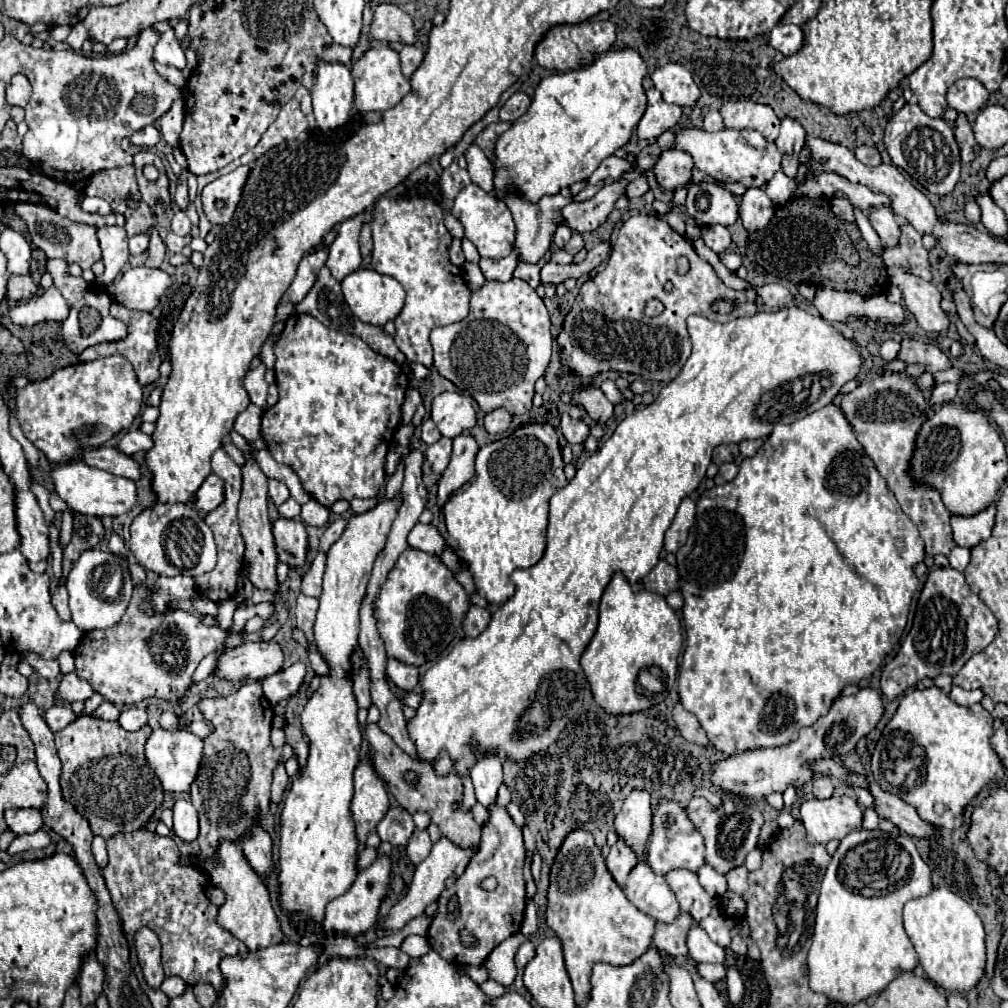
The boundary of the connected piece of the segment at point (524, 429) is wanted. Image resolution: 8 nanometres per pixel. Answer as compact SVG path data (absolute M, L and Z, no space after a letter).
M524 423L510 435L480 447L476 455L476 475L448 497L444 503L444 519L448 535L454 543L452 547L466 561L478 587L478 595L488 603L506 603L514 593L514 583L510 581L512 571L532 567L542 559L546 549L548 501L566 483L558 435L550 423Z

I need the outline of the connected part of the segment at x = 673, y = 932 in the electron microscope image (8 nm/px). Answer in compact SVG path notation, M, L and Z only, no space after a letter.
M684 911L674 919L674 923L656 923L652 945L670 953L672 957L684 957L688 953L686 935L692 925L694 925L692 915Z

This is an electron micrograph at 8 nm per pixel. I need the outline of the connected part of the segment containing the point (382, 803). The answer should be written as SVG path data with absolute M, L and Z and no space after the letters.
M364 757L354 771L354 797L350 803L352 819L356 823L358 853L364 851L368 833L372 833L374 827L382 821L388 807L390 801L384 781L372 773L372 765L368 765L368 757Z

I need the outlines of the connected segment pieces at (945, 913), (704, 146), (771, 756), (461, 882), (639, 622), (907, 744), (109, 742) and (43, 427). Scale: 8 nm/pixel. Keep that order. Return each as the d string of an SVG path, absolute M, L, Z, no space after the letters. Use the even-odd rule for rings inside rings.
M934 887L928 897L908 901L904 905L904 929L928 979L944 991L966 993L984 977L984 926L976 911L960 895L946 887Z
M674 129L676 149L684 149L694 157L696 169L710 175L714 181L724 183L742 183L744 187L762 187L766 185L776 171L780 171L782 153L772 141L754 129L722 129L716 133L704 133L704 129Z
M872 687L860 689L856 695L838 697L826 717L820 717L814 725L800 729L800 737L796 741L774 749L744 751L734 757L716 761L710 779L718 789L732 793L736 797L746 797L750 803L756 803L768 797L770 793L784 793L784 789L788 787L798 789L800 785L808 783L814 777L812 769L808 769L808 761L846 755L854 751L858 739L868 735L876 727L882 713L884 713L882 697Z
M490 805L490 819L482 829L482 843L468 863L466 871L458 877L458 881L448 887L438 897L438 913L434 915L428 937L430 945L440 957L444 957L450 963L460 965L482 965L486 957L492 953L492 949L508 939L512 933L520 931L522 917L524 917L524 905L526 905L526 893L524 893L524 879L522 879L522 867L526 859L524 843L522 843L522 831L512 821L512 817L506 813L504 807ZM486 877L496 877L498 887L494 891L482 889L482 881ZM450 895L458 895L460 901L460 919L448 921L446 915L446 901ZM466 929L476 939L474 947L466 947L460 939L460 931Z
M616 573L600 599L600 623L592 641L588 643L588 647L580 657L580 665L590 683L594 701L610 715L628 715L646 711L652 705L662 703L666 699L670 687L676 683L680 649L682 649L680 619L674 613L674 609L668 607L664 597L646 591L642 583L632 585L620 573Z
M936 687L908 691L882 737L886 747L880 755L872 755L874 781L888 793L914 805L924 821L942 829L960 829L964 825L966 805L988 785L1004 777L1004 765L990 745L994 733L994 717L980 705L960 707ZM920 751L924 753L926 777L920 785L906 785L912 769L920 769Z
M80 715L72 725L56 733L56 749L62 761L62 793L92 825L92 833L104 839L122 831L144 827L156 807L164 801L160 781L144 761L144 743L152 729L146 725L134 733L124 731L118 721L102 721Z
M112 355L58 369L48 379L28 383L16 391L16 417L24 435L48 457L62 465L82 449L102 447L116 433L128 429L142 409L142 385L126 357Z

